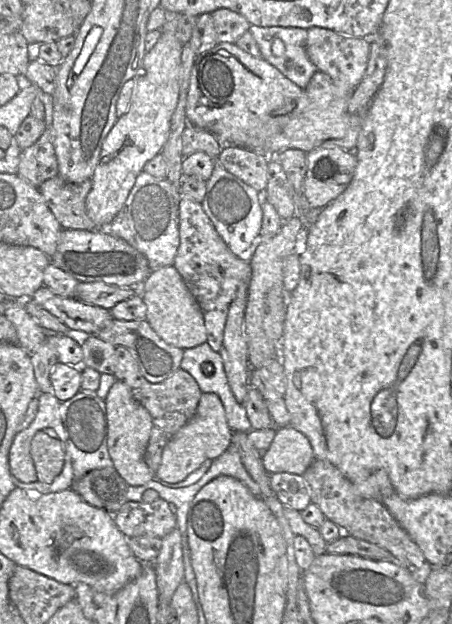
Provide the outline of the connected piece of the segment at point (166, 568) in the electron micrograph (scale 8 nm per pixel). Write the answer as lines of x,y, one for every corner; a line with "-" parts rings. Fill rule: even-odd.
178,528
162,539
160,553
153,563
158,600
170,604
177,587
184,581
182,535

